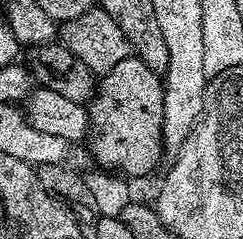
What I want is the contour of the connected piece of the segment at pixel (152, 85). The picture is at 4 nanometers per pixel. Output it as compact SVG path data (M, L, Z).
M129 57L107 75L98 80L95 93L87 107L89 120L89 144L91 155L99 163L104 163L106 170L123 177L147 175L159 162L164 162L163 153L163 118L165 101L163 100L163 81L160 72L149 69L145 61L138 57Z

